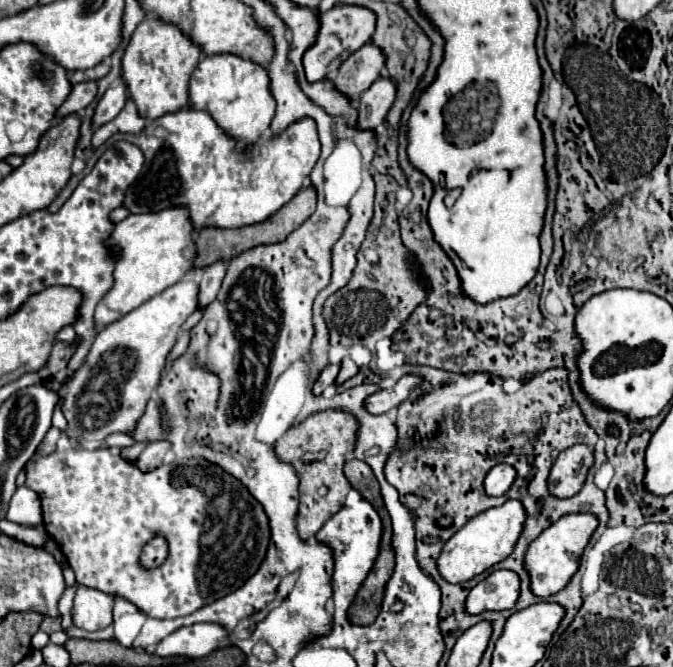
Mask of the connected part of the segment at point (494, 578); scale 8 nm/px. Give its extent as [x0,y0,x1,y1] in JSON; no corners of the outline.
[466,570,520,614]

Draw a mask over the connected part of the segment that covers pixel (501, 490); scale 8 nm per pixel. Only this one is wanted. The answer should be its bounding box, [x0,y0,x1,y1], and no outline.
[484,464,514,496]

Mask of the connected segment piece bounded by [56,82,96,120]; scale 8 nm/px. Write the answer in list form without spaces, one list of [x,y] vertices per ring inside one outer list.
[[[96,82],[76,84],[72,88],[72,92],[68,94],[68,98],[64,100],[64,104],[58,108],[56,120],[62,120],[64,116],[70,116],[70,114],[80,112],[82,108],[86,108],[94,100],[94,96],[96,96]]]

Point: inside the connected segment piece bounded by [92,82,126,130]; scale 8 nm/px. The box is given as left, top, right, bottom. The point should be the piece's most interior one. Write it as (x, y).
(113, 101)

